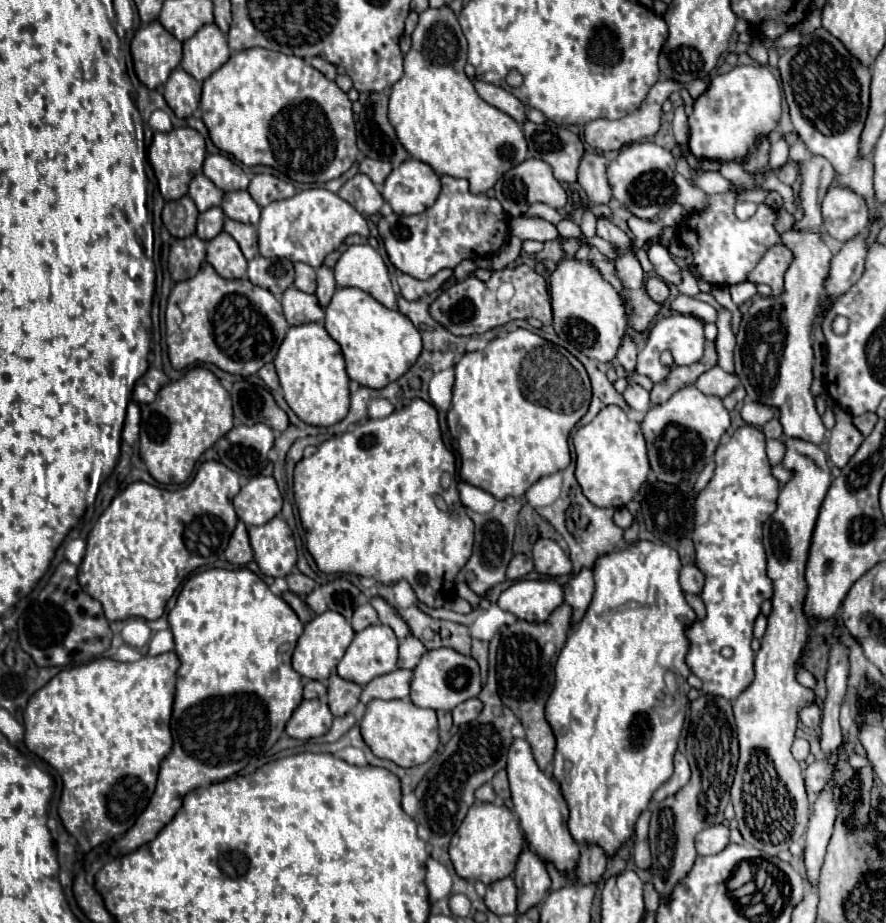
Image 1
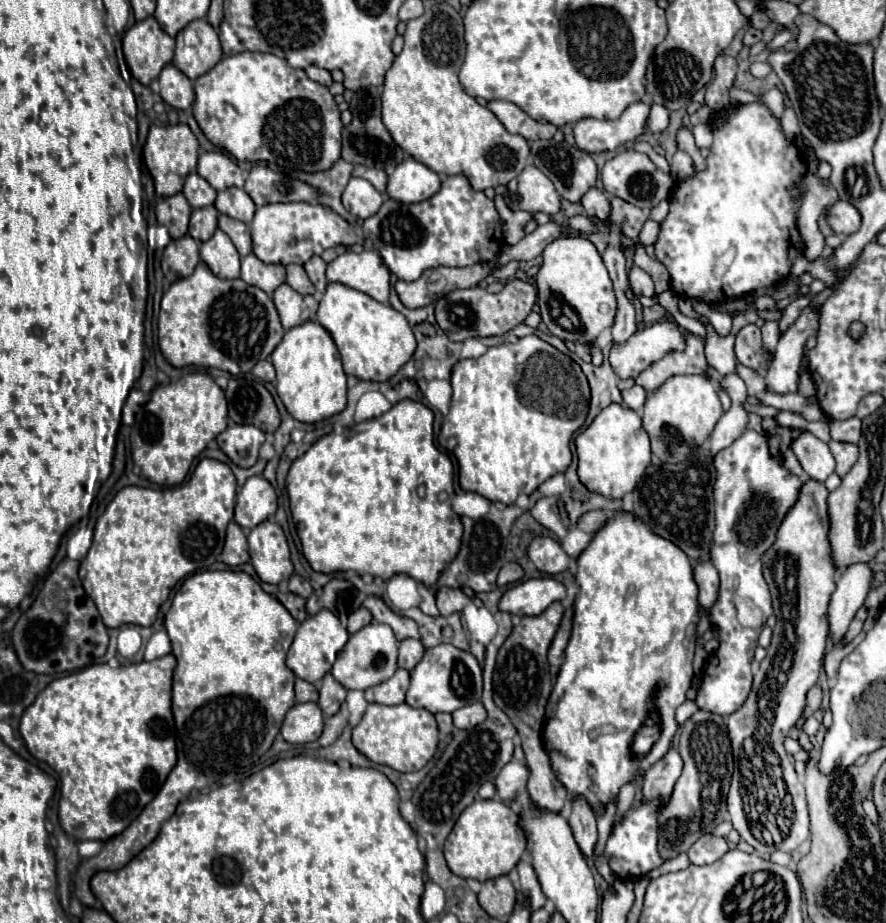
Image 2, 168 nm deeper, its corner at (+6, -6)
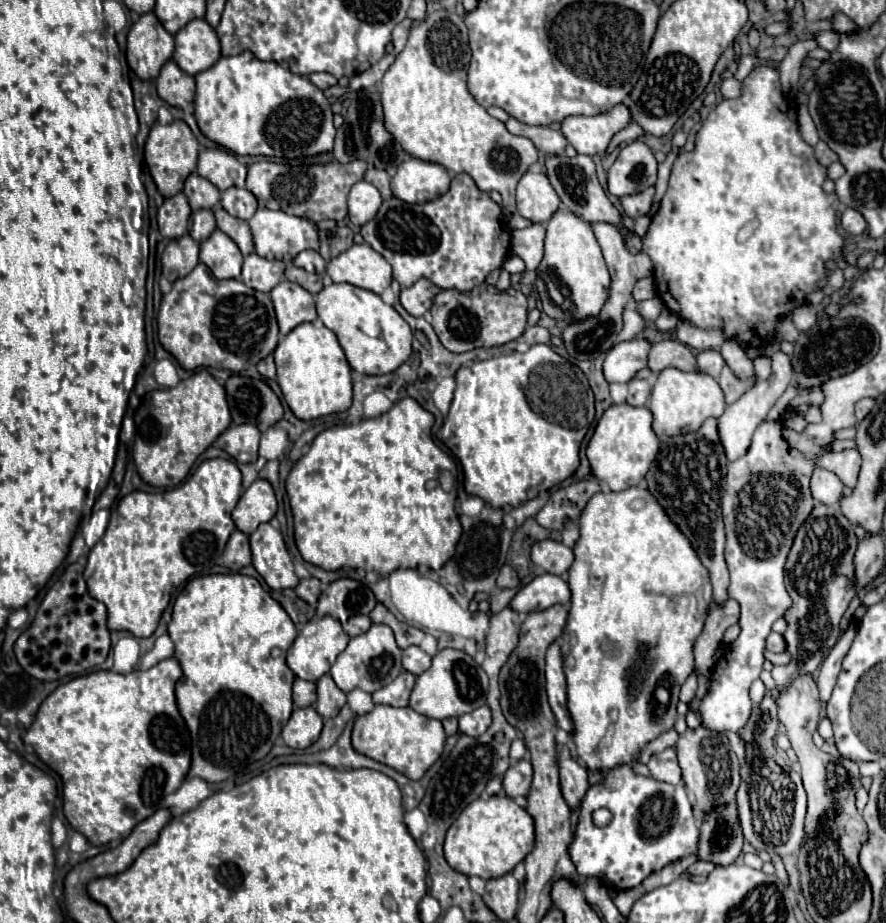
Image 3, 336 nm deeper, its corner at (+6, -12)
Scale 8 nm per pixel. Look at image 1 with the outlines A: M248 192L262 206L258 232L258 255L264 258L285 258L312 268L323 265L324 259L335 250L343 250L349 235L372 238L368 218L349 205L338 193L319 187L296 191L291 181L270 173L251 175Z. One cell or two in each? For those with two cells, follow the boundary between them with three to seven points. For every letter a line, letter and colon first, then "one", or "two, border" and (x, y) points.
A: two, border (297, 192), (289, 197), (275, 199), (262, 207)

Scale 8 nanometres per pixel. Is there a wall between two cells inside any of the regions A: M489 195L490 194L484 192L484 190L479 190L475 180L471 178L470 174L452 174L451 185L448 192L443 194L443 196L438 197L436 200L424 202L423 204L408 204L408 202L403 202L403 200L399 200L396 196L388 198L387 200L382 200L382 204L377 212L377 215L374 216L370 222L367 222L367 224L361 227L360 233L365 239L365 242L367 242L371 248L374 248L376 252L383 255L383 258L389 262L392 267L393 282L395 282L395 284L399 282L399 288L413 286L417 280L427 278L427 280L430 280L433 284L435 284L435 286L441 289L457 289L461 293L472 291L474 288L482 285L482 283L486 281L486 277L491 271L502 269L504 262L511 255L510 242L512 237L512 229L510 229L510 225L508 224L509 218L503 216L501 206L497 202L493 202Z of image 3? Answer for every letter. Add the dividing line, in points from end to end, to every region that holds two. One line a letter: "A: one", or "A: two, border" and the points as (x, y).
A: one

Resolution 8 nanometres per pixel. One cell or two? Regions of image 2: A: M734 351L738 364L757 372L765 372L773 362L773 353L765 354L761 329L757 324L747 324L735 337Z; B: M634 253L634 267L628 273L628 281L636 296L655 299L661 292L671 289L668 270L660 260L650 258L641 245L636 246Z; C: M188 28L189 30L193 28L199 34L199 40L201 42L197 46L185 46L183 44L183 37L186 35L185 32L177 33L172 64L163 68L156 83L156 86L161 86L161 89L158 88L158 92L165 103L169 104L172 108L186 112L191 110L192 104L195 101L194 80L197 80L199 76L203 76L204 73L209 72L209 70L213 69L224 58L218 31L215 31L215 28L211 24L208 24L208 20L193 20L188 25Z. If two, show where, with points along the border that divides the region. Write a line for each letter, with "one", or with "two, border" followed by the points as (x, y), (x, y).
A: one
B: two, border (634, 267), (638, 266), (651, 278), (654, 292), (657, 295)
C: two, border (172, 62), (182, 71), (193, 81)

